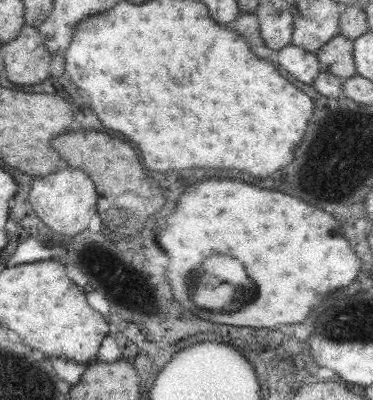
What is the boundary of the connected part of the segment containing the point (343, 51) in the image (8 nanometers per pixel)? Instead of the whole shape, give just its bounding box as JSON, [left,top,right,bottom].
[314,35,356,81]

